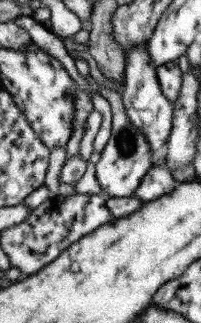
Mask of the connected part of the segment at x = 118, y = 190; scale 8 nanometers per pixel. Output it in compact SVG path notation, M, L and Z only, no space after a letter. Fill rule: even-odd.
M90 74L91 79L96 83L97 90L99 94L108 101L111 111L111 130L110 136L108 137L102 151L99 153L99 159L95 163L95 178L98 182L98 185L102 189L102 194L104 196L108 195L115 198L123 198L133 195L134 189L138 187L142 177L146 175L146 171L150 169L152 165L151 151L146 141L146 137L140 133L138 128L135 128L132 125L131 121L127 120L125 109L121 100L121 92L105 88L100 82L93 79L93 76Z

